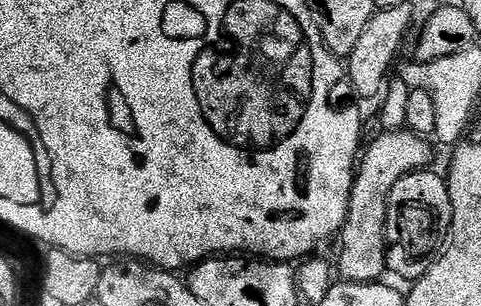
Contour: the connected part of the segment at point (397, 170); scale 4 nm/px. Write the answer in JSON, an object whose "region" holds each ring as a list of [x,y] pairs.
{"region":[[[406,129],[383,131],[371,144],[369,143],[366,144],[365,150],[358,160],[345,225],[337,239],[337,244],[339,243],[337,271],[338,274],[339,271],[343,274],[340,276],[348,283],[377,283],[388,274],[387,210],[389,209],[389,193],[393,193],[393,185],[397,185],[397,181],[401,181],[401,177],[432,166],[432,144],[424,136],[415,135],[412,131]]]}

